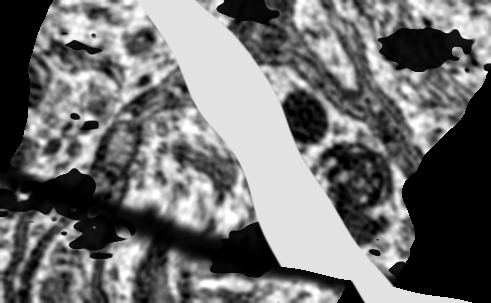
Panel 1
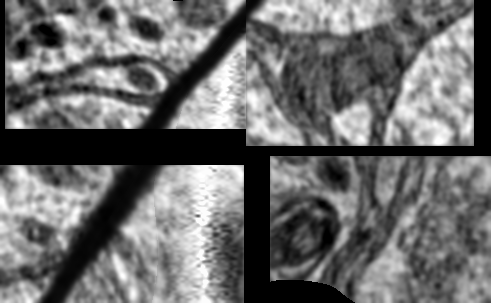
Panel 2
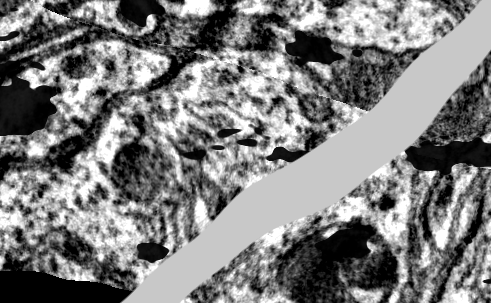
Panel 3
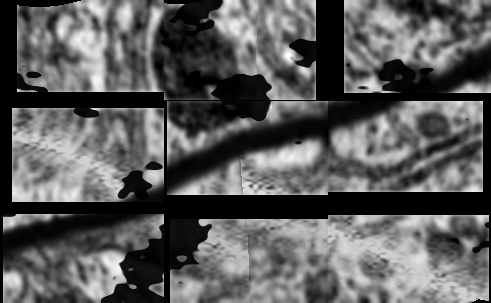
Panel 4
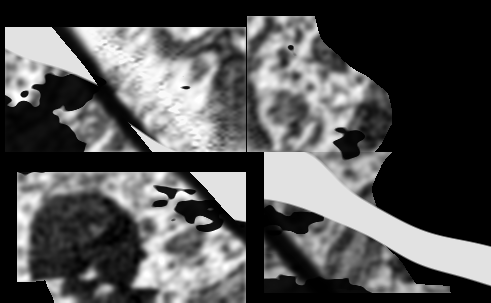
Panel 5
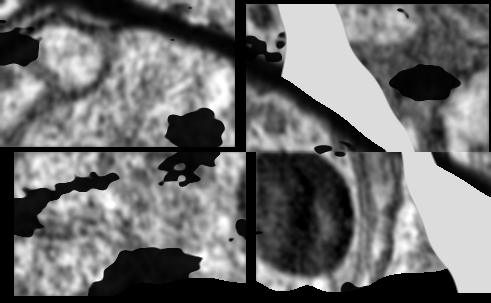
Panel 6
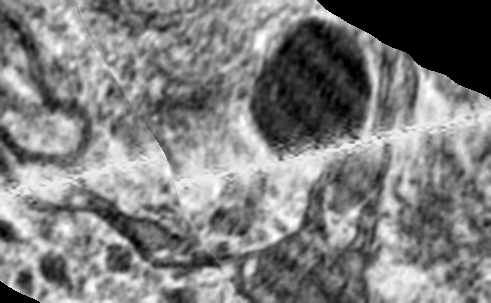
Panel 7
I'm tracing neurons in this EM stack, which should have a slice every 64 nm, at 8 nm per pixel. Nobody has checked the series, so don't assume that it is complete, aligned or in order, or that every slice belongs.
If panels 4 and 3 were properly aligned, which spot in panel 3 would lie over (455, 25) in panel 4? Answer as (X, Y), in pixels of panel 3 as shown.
(75, 226)

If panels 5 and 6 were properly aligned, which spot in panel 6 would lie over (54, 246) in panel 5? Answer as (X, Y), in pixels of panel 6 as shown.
(289, 248)

